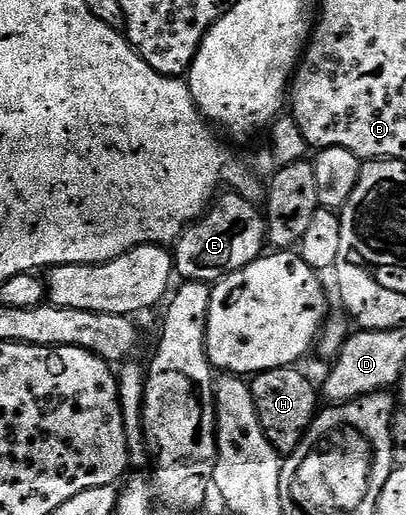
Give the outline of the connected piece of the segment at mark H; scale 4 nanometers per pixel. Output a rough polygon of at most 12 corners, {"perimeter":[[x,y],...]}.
{"perimeter":[[296,367],[250,381],[262,430],[292,453],[322,405]]}

